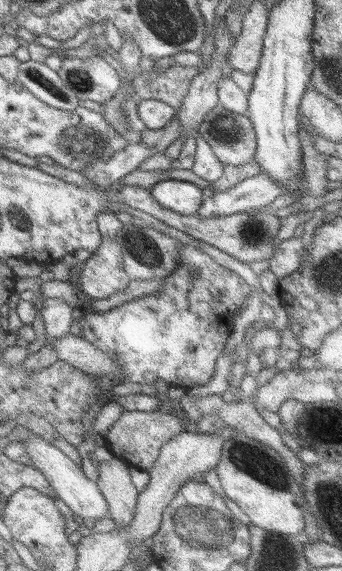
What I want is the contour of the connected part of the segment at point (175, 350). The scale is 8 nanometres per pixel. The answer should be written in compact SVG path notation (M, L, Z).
M179 243L177 245L182 246L180 260L176 268L164 277L164 284L158 288L156 294L136 298L134 302L126 302L108 312L85 312L84 316L78 317L82 338L94 344L120 367L118 376L90 376L98 389L111 390L123 381L156 384L160 380L174 387L182 385L190 389L204 386L214 376L216 360L225 348L235 317L249 303L250 292L254 289L237 273L218 264L199 247Z

